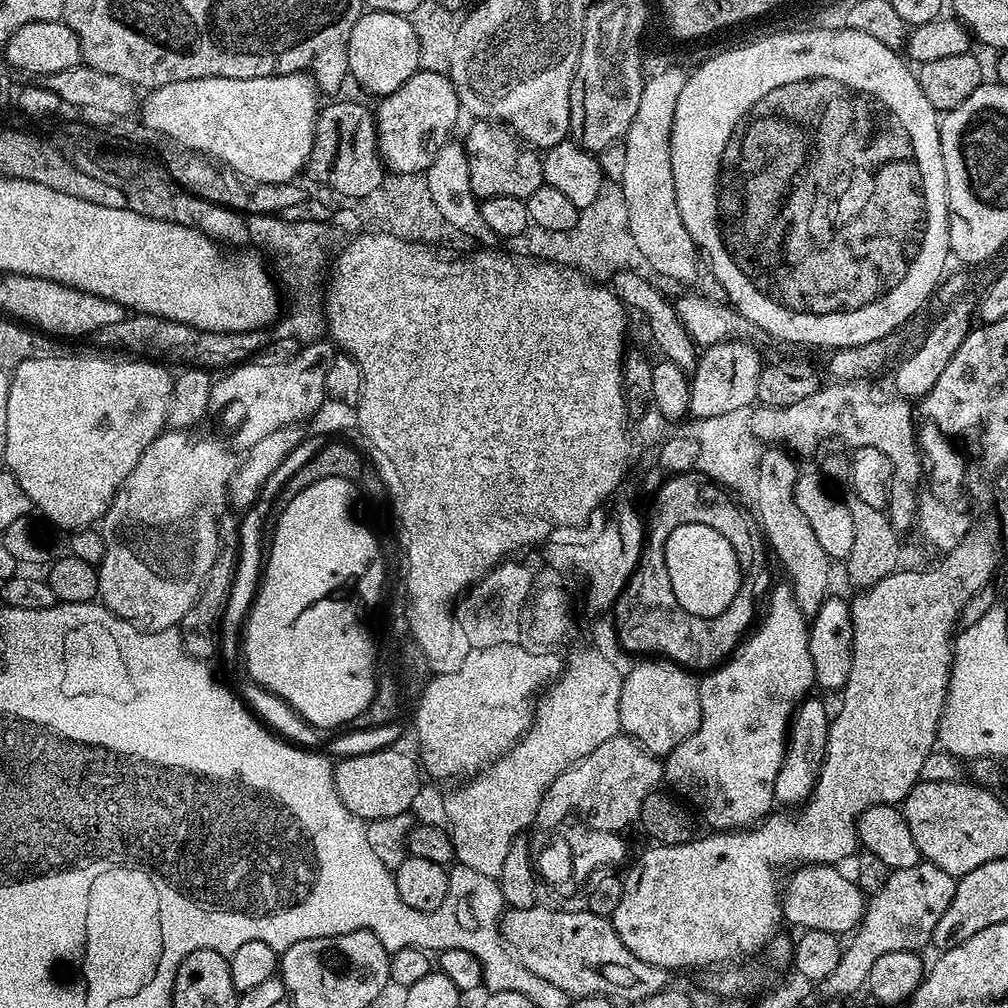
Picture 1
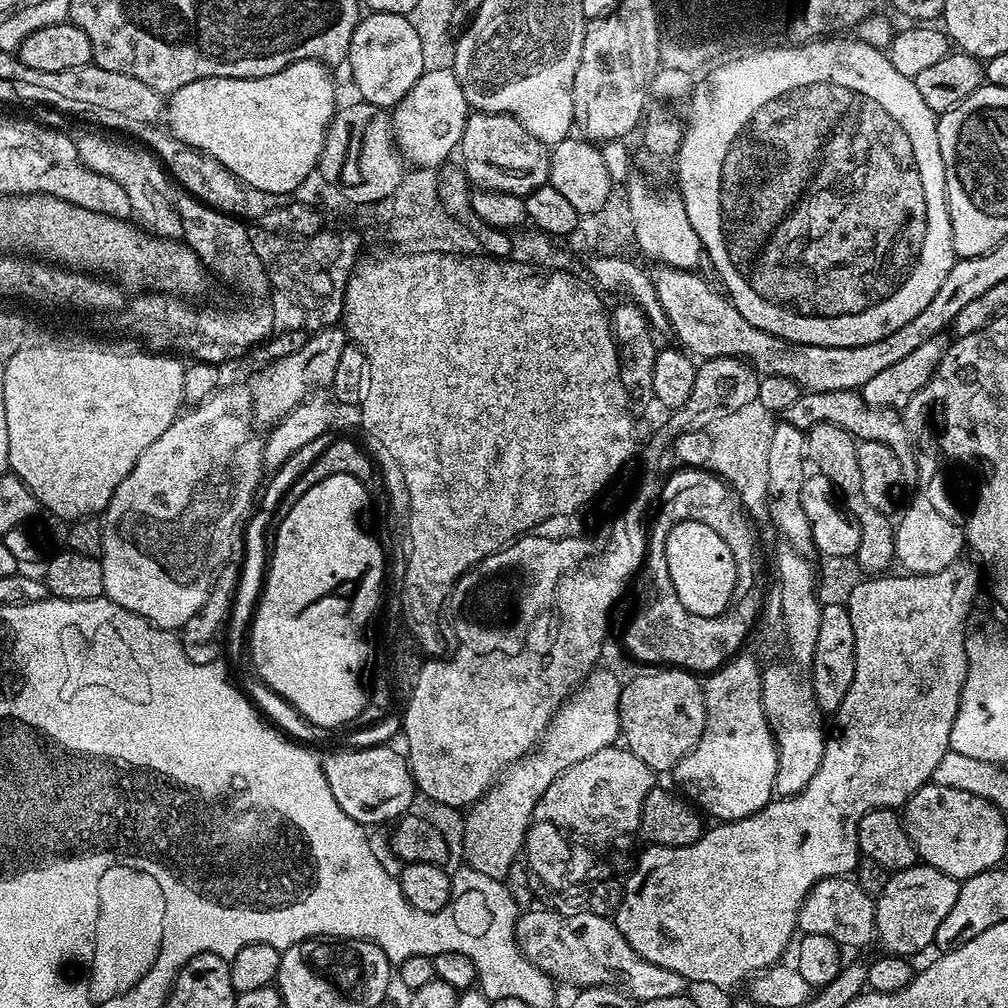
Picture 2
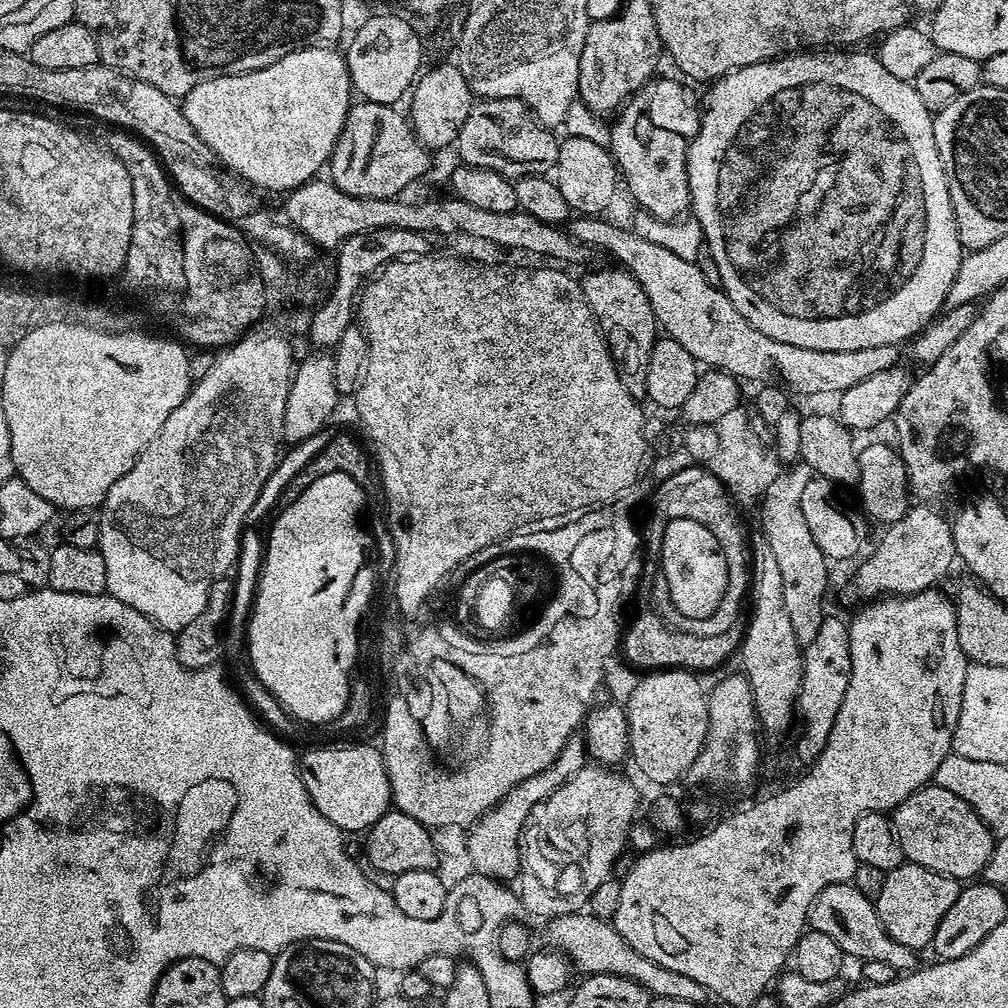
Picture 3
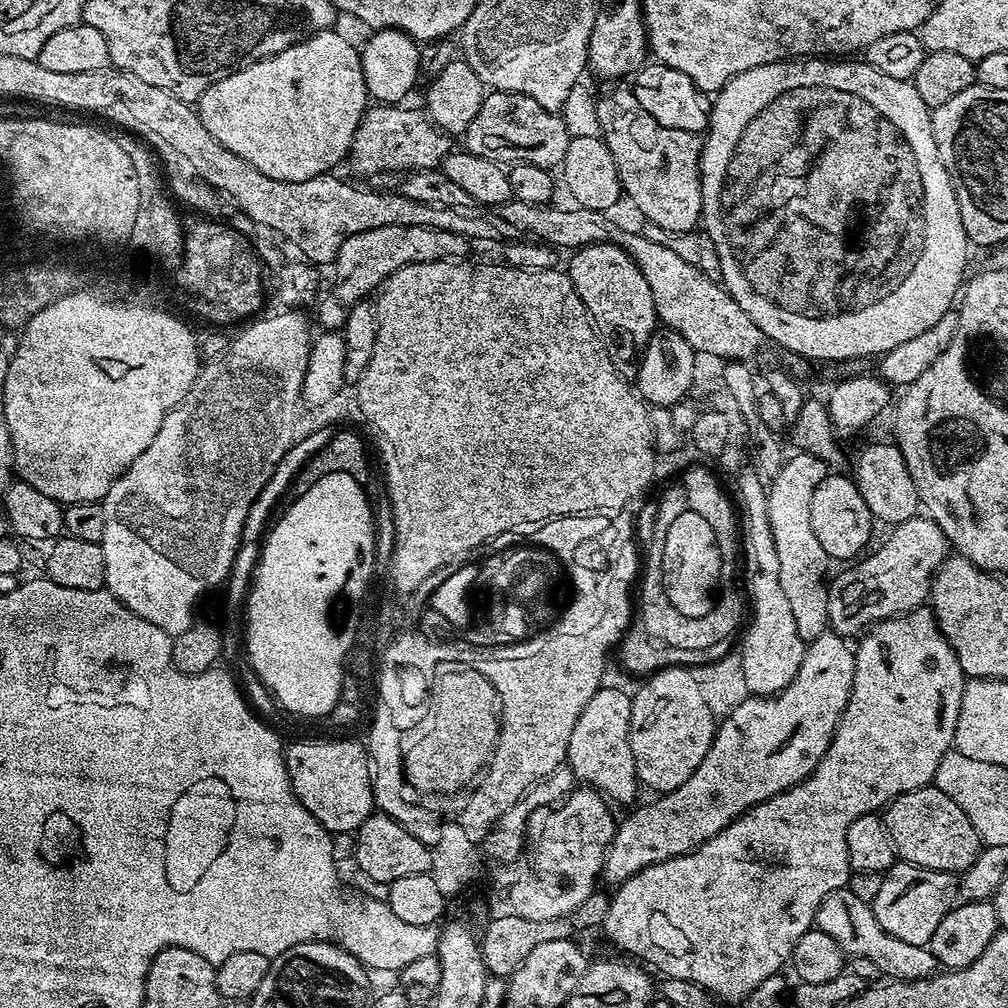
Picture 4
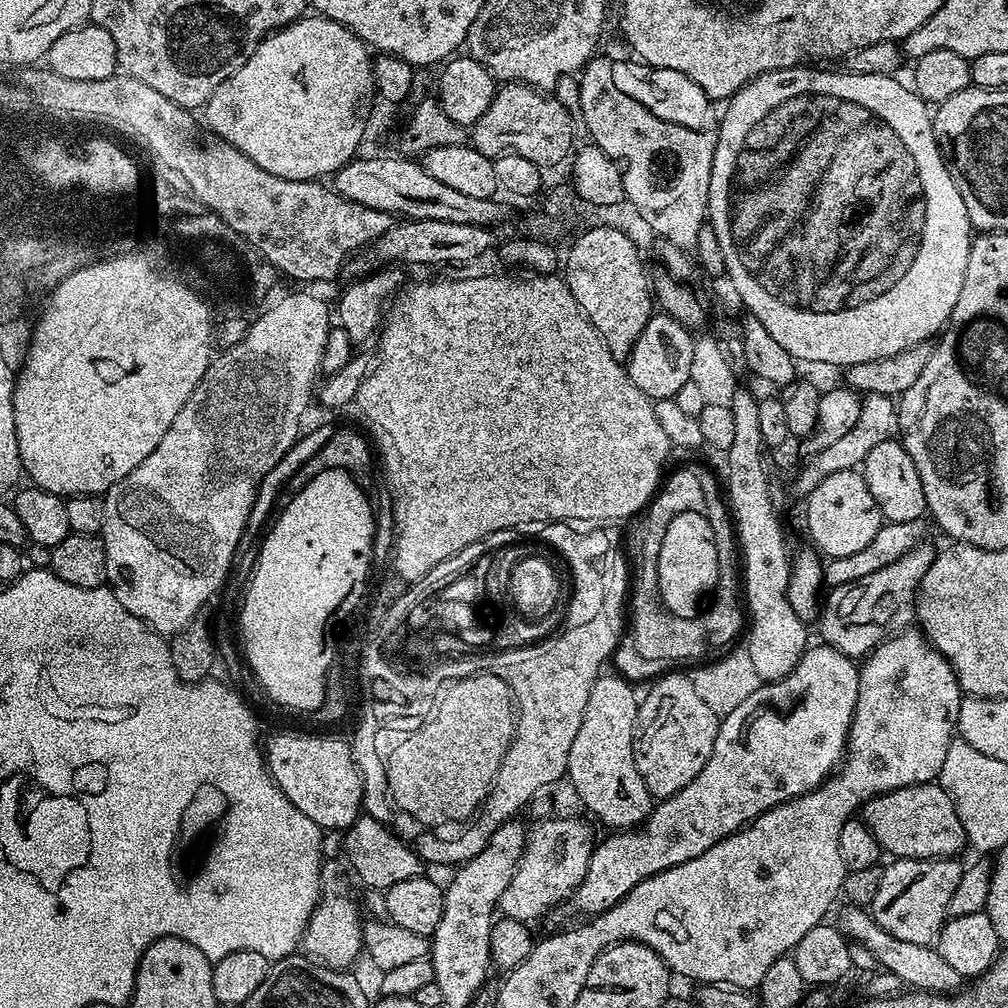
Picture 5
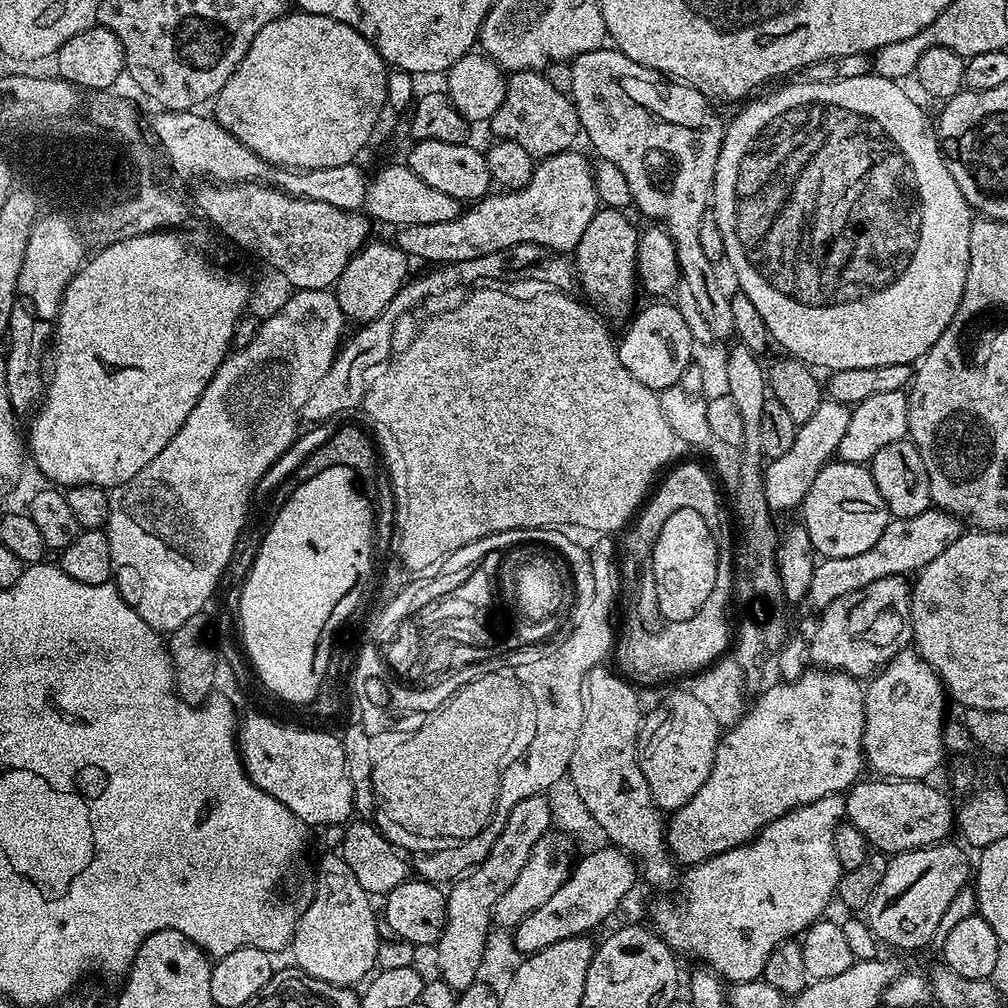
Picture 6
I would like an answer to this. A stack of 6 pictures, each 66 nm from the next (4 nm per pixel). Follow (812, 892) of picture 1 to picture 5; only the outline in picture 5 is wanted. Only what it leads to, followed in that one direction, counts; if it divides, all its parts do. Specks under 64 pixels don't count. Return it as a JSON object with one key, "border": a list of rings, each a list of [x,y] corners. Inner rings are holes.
{"border":[[[844,906],[840,912],[838,927],[849,941],[866,945],[874,953],[874,958],[878,958],[880,968],[897,975],[902,984],[909,989],[933,994],[952,994],[961,987],[962,978],[958,970],[948,965],[946,958],[942,958],[942,954],[935,946],[918,942],[902,942],[902,938],[894,938],[894,934],[878,926],[878,922],[867,907]]]}

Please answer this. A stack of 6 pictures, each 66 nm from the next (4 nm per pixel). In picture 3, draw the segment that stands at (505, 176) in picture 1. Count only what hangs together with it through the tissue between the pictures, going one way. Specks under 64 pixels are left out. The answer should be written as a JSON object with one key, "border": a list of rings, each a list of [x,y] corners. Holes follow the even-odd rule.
{"border":[[[480,98],[475,101],[466,118],[462,122],[462,130],[456,135],[455,148],[461,161],[470,166],[478,166],[482,170],[494,170],[509,178],[521,176],[543,176],[551,173],[558,162],[560,140],[551,127],[545,126],[518,98]]]}

